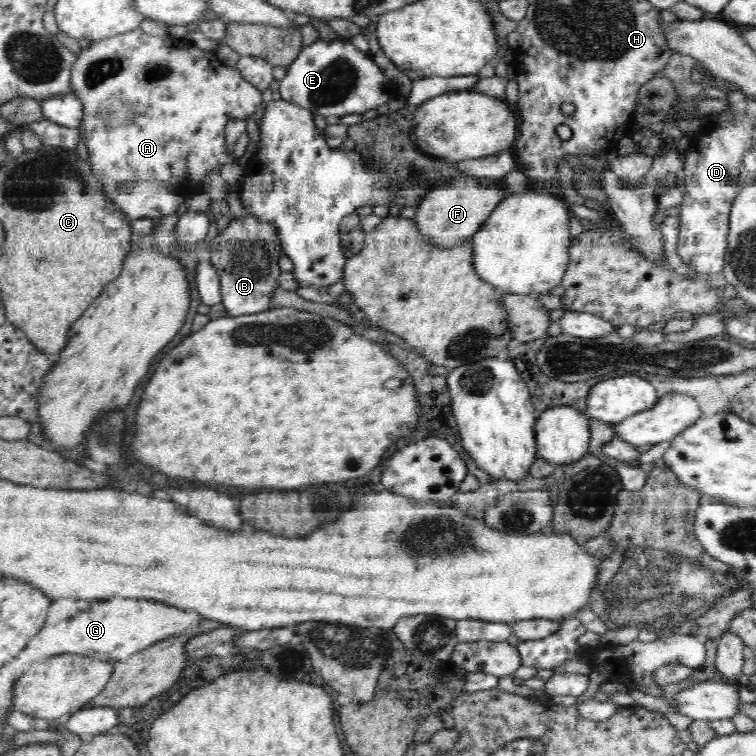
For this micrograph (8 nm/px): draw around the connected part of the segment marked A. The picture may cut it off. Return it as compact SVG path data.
M136 28L130 32L122 32L116 36L102 38L92 42L88 50L82 50L77 56L72 68L72 88L71 92L80 98L84 105L84 117L78 129L82 142L86 144L86 155L90 160L92 172L102 181L104 190L116 186L130 186L138 181L159 180L168 182L174 186L174 182L186 180L186 182L203 182L204 178L214 171L220 170L222 166L235 162L237 156L228 151L225 138L225 126L228 121L246 120L263 109L262 93L254 85L244 80L238 68L231 68L218 59L216 52L203 51L185 39L179 39L170 35L152 36L144 33L142 29Z

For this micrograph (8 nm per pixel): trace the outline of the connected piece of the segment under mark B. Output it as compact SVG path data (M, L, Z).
M246 212L244 218L233 219L230 224L216 238L211 238L211 263L218 271L221 280L221 303L229 316L242 316L264 312L271 308L270 299L272 291L278 284L280 266L278 260L283 253L277 230L273 224L260 222Z

